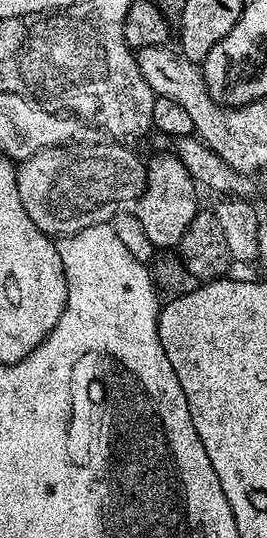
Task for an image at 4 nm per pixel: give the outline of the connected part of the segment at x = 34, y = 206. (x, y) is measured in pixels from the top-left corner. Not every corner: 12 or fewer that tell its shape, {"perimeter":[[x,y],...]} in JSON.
{"perimeter":[[113,140],[52,146],[17,166],[44,234],[133,204],[146,163]]}

